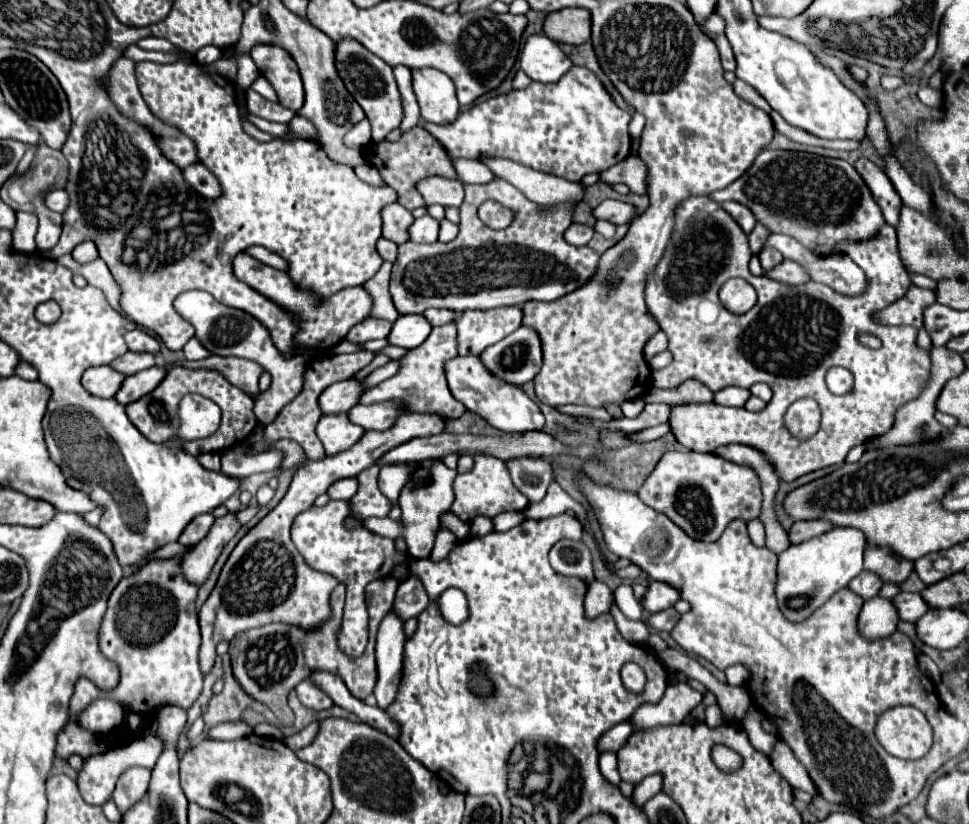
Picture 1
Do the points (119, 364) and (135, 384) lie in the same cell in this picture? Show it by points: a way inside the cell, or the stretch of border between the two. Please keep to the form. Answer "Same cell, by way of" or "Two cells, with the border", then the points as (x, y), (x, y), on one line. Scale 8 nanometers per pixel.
Two cells, with the border (125, 376), (134, 375), (134, 373), (139, 373), (144, 369), (149, 369), (150, 367), (158, 365)

